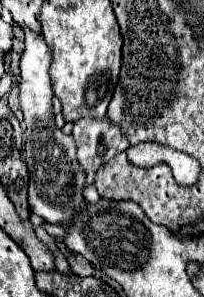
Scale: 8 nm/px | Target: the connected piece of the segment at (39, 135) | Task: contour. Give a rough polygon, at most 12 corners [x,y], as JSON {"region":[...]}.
{"region":[[23,29],[29,209],[69,225],[85,205],[75,141],[51,111],[51,51]]}

